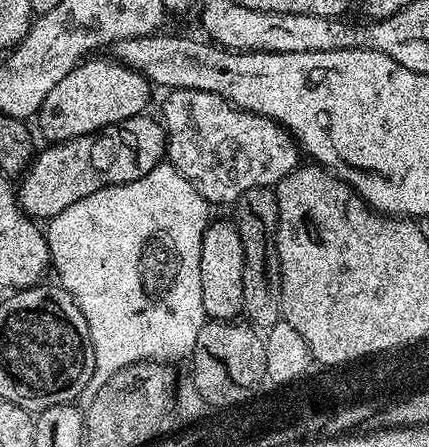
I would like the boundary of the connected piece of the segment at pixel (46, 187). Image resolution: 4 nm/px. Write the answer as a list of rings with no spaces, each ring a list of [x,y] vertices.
[[[143,112],[117,126],[105,126],[97,134],[85,134],[67,142],[47,145],[47,150],[39,149],[16,186],[22,211],[35,220],[49,220],[64,212],[68,204],[92,196],[92,192],[105,186],[135,182],[159,169],[167,157],[166,127],[157,117],[149,118],[148,115]]]

